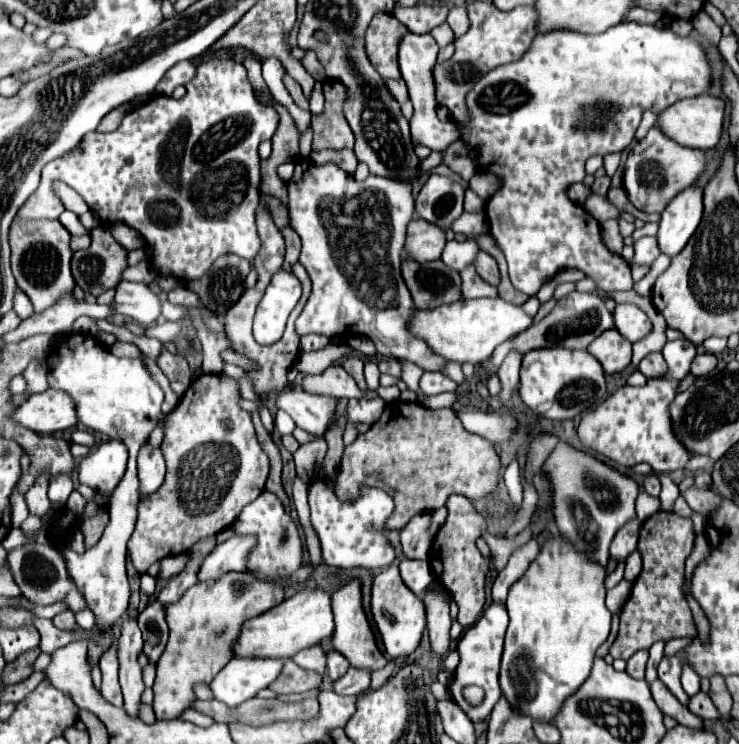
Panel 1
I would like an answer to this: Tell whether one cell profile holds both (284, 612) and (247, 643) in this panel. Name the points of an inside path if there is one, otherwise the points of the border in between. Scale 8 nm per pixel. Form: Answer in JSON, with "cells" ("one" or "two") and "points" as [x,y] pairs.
{"cells":"one","points":[[270,635]]}

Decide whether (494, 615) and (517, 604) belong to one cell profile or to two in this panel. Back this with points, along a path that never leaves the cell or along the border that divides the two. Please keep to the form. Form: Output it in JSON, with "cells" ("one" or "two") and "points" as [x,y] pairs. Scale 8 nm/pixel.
{"cells":"two","points":[[502,695],[500,688],[500,668],[503,656],[503,647],[505,644],[505,635],[509,626],[509,614],[505,603]]}

